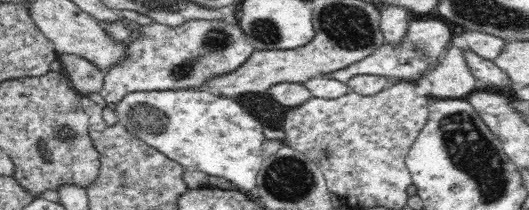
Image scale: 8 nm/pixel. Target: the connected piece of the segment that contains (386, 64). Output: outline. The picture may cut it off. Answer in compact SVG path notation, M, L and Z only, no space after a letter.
M413 17L410 25L408 25L408 35L406 35L406 39L402 43L402 48L392 48L388 44L382 45L382 48L379 48L374 54L366 57L363 61L348 65L348 67L336 73L325 73L322 77L346 84L349 83L350 79L360 75L386 77L396 82L408 82L408 79L411 79L413 83L416 83L419 77L424 77L428 71L432 71L438 65L450 46L451 39L450 27L442 20L415 20L415 17Z

